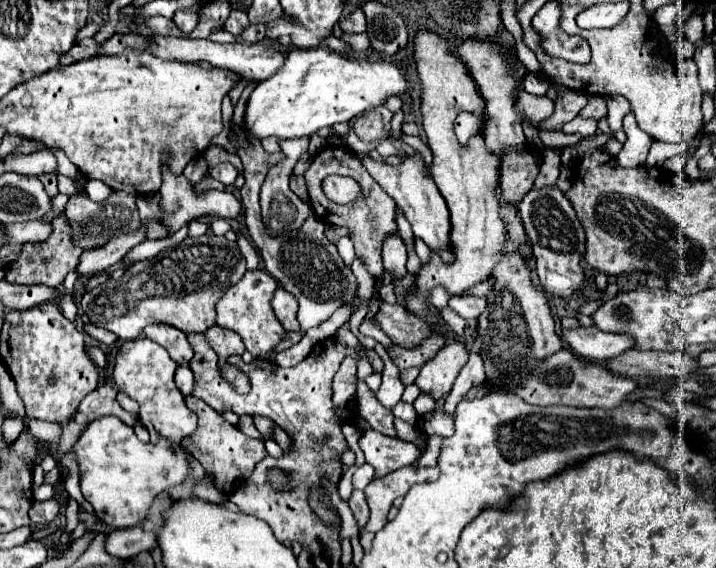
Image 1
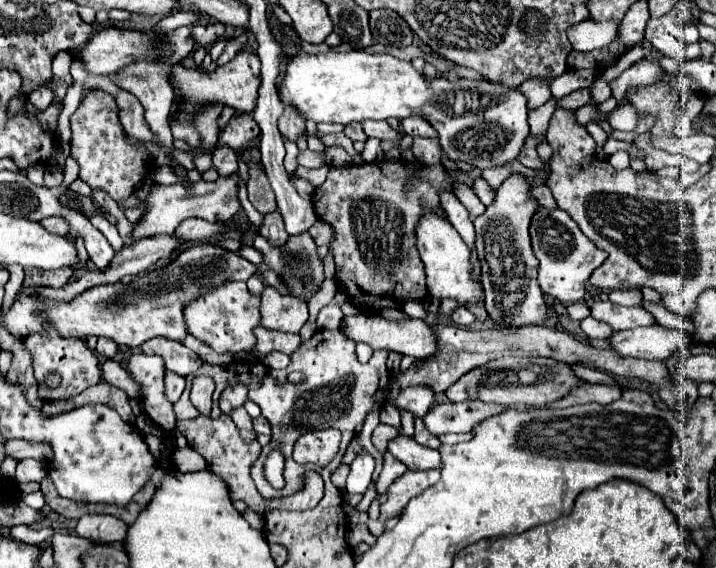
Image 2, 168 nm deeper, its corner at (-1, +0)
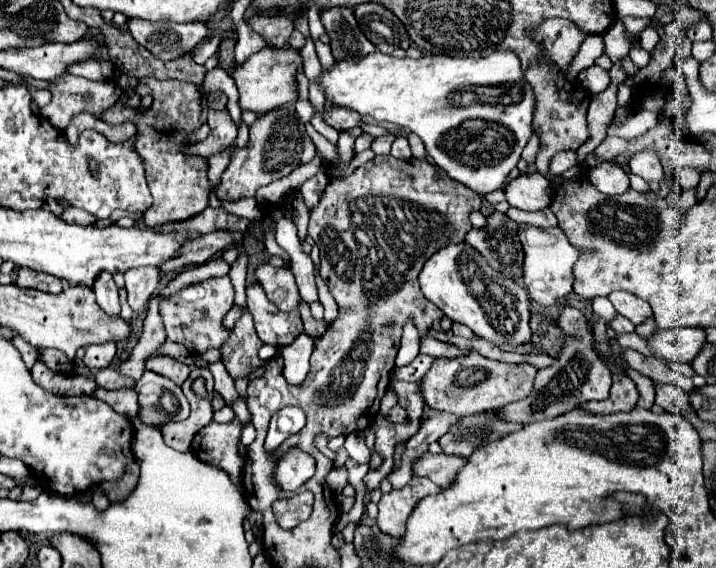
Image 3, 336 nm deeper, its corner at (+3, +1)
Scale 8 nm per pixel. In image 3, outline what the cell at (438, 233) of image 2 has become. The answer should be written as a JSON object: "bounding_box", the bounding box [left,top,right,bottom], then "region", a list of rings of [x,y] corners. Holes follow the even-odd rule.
{"bounding_box":[418,243,530,347],"region":[[[468,243],[442,247],[426,261],[418,279],[424,297],[442,309],[450,321],[470,327],[478,339],[498,347],[516,347],[530,341],[528,291],[522,283],[496,273]]]}

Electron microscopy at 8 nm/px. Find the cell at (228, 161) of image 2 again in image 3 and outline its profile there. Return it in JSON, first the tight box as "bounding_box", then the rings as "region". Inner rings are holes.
{"bounding_box":[188,111,236,157],"region":[[[208,111],[208,121],[210,125],[210,135],[206,141],[194,145],[188,149],[188,153],[196,153],[202,157],[210,157],[212,153],[218,153],[222,147],[228,147],[236,139],[236,123],[226,111]]]}

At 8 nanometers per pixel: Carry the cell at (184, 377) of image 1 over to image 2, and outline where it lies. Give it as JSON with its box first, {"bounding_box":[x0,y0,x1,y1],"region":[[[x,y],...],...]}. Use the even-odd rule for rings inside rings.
{"bounding_box":[166,372,186,402],"region":[[[166,372],[166,396],[170,402],[176,402],[186,388],[186,378],[180,374]]]}

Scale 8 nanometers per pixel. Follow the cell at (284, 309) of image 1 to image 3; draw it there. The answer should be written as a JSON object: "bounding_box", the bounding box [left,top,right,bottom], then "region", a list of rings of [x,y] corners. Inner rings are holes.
{"bounding_box":[246,283,302,347],"region":[[[254,283],[246,289],[248,295],[248,307],[254,317],[256,333],[262,343],[284,347],[290,345],[302,331],[302,319],[298,311],[284,313],[272,305],[262,289],[260,283]]]}

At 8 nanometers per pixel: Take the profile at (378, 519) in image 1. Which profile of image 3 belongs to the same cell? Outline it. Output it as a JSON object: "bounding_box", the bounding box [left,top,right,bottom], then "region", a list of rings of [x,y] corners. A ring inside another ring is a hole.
{"bounding_box":[378,477,442,539],"region":[[[412,477],[412,481],[398,491],[390,491],[382,495],[378,503],[378,527],[380,531],[400,539],[406,533],[406,519],[412,513],[414,505],[434,493],[440,493],[442,489],[428,481],[426,477]]]}

